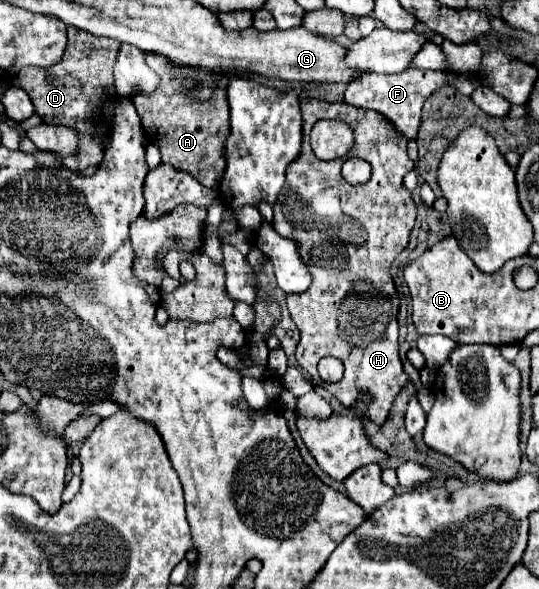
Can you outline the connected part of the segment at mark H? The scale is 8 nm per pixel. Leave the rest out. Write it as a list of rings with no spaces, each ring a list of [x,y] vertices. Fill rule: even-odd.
[[[301,98],[301,114],[301,154],[287,166],[287,180],[273,206],[273,228],[283,238],[297,242],[301,260],[313,278],[305,292],[287,296],[291,318],[301,332],[295,356],[311,380],[319,382],[347,408],[355,406],[363,392],[369,392],[371,402],[365,406],[363,416],[381,426],[389,416],[393,400],[411,380],[399,356],[399,296],[389,270],[397,254],[409,246],[409,234],[417,218],[415,202],[403,186],[403,176],[415,164],[407,156],[405,138],[391,132],[385,118],[375,110],[361,110],[345,102],[323,102],[321,114],[319,100]],[[321,116],[341,120],[353,130],[355,144],[343,158],[323,162],[311,152],[309,132]],[[347,158],[363,158],[371,164],[371,178],[365,186],[351,186],[343,180],[341,166]],[[325,356],[339,358],[345,366],[343,378],[335,384],[319,380],[317,365]]]

